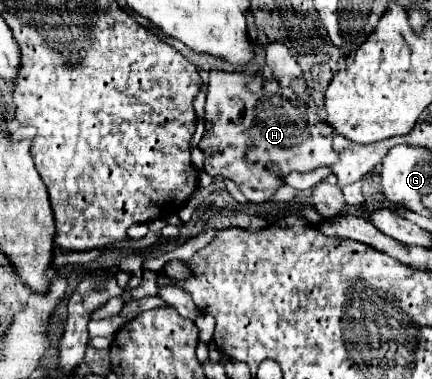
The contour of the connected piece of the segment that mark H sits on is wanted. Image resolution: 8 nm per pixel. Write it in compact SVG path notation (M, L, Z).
M210 69L204 137L198 143L206 153L204 171L212 177L224 175L234 179L252 203L264 203L266 197L270 199L280 189L280 175L328 167L328 163L336 163L338 155L332 147L336 131L314 113L314 107L304 107L296 97L288 99L278 91L282 91L282 85L274 77Z

